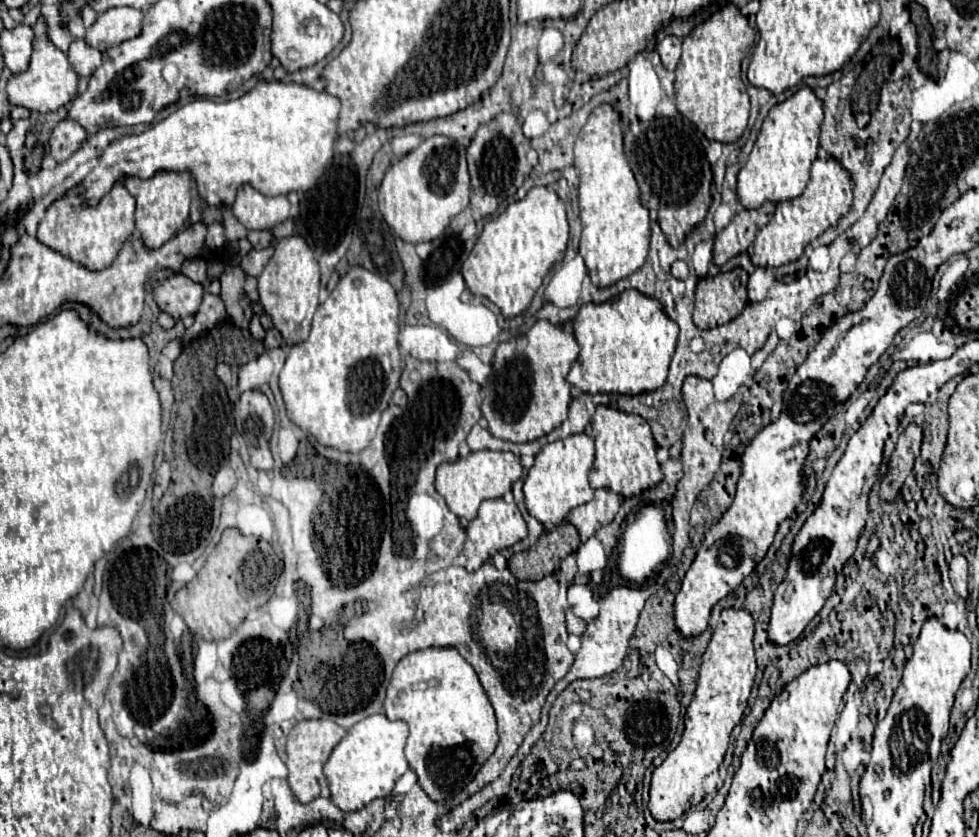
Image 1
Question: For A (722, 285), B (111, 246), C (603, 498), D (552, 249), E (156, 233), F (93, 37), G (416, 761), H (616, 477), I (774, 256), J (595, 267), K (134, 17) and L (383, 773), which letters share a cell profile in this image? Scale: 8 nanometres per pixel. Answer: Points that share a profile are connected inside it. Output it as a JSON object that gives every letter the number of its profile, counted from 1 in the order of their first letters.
{"A":1,"B":2,"C":3,"D":4,"E":5,"F":6,"G":7,"H":8,"I":9,"J":10,"K":6,"L":11}

